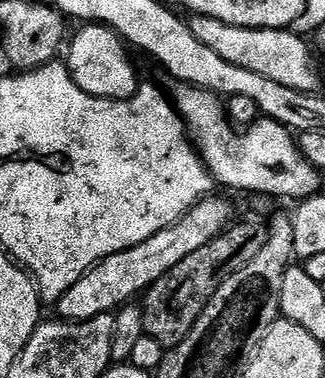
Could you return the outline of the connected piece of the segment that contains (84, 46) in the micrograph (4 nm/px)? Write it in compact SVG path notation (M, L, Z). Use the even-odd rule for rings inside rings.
M88 22L81 28L84 29L73 40L71 37L66 48L68 72L74 78L74 82L82 86L86 94L103 100L129 100L135 96L138 87L136 68L128 57L129 49L124 41L111 28L102 24Z

